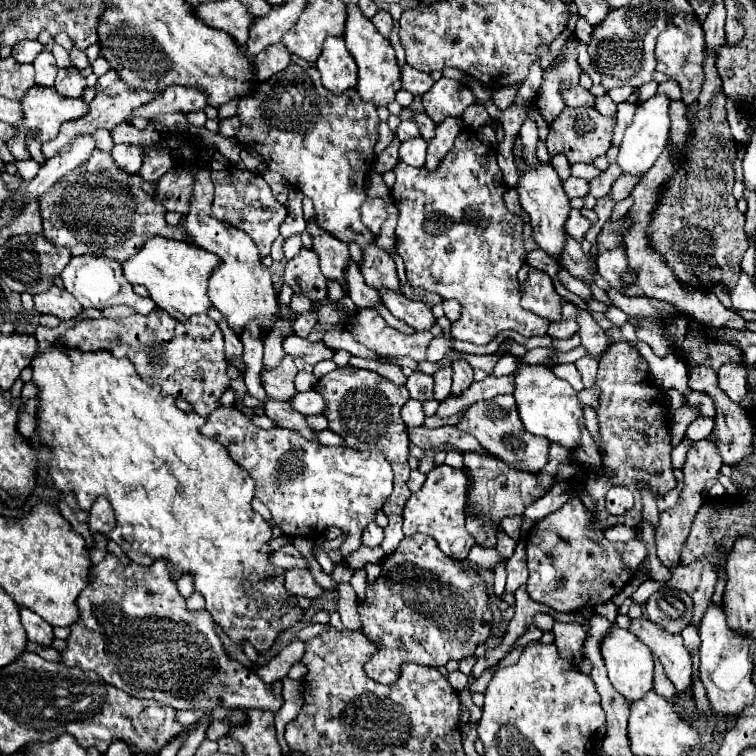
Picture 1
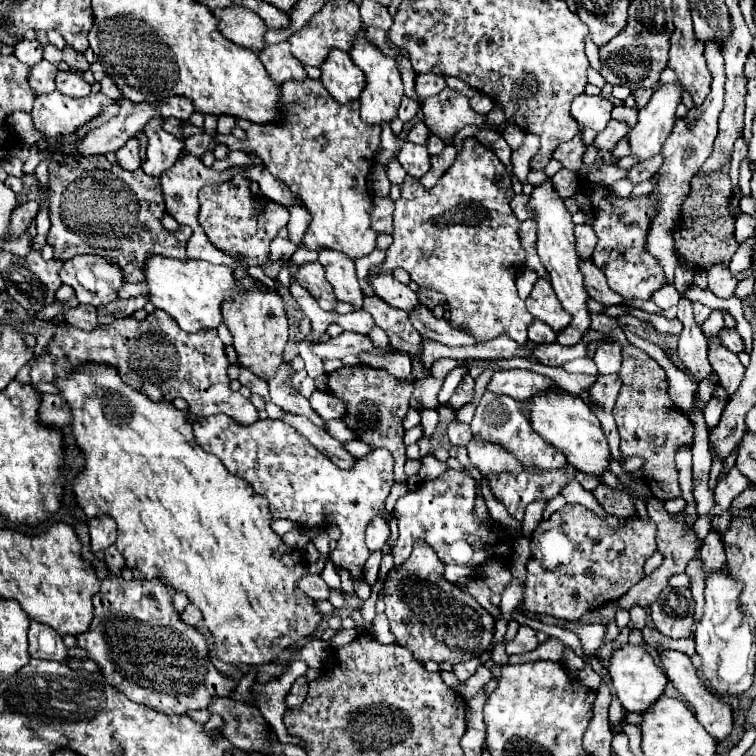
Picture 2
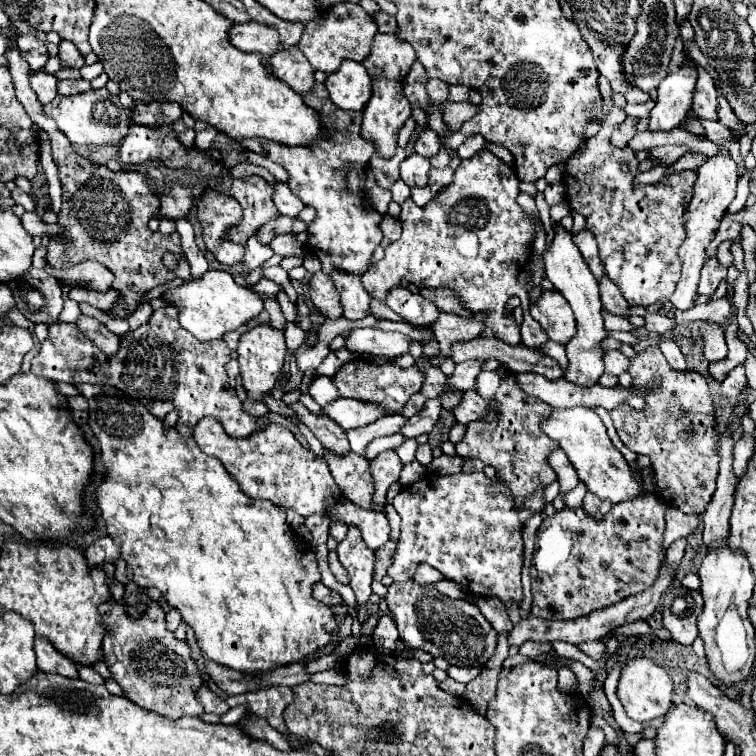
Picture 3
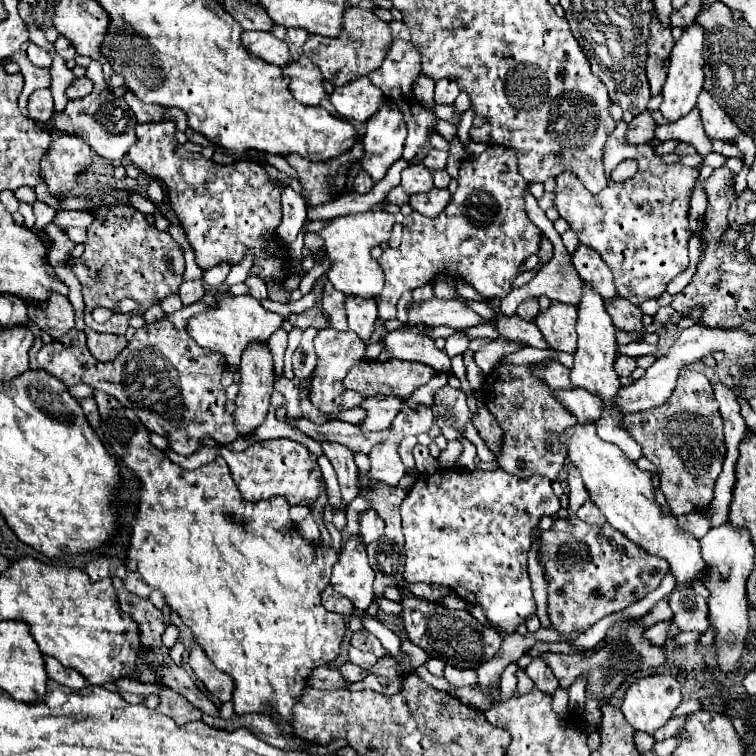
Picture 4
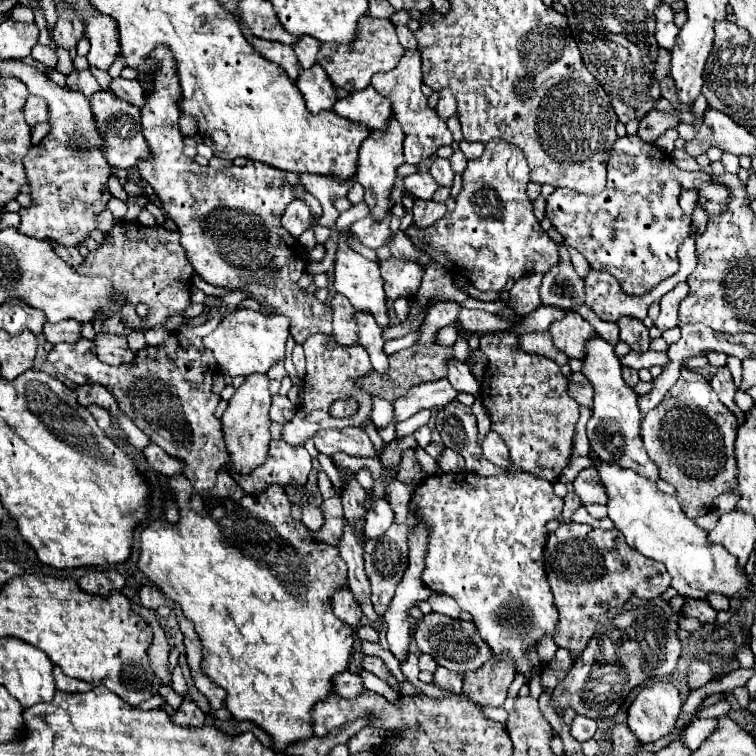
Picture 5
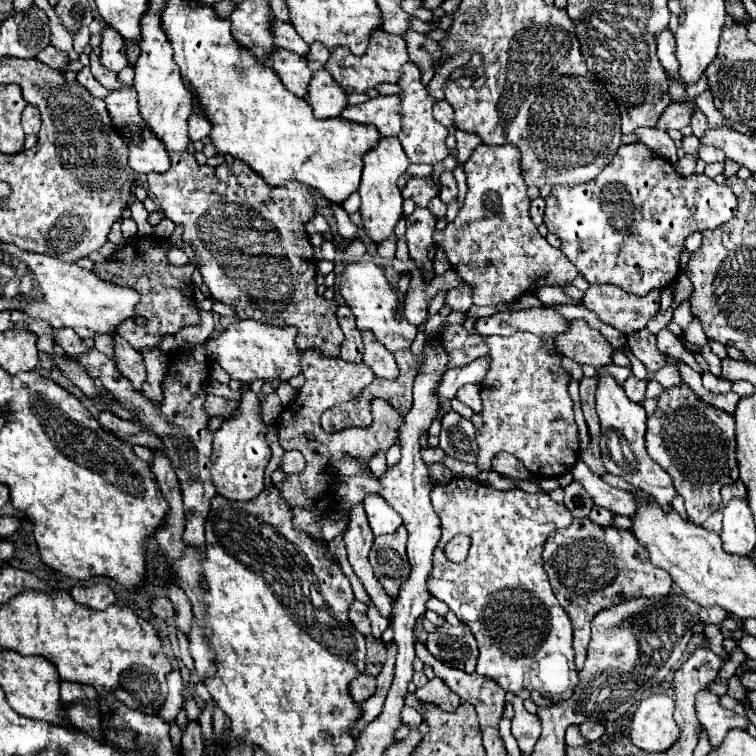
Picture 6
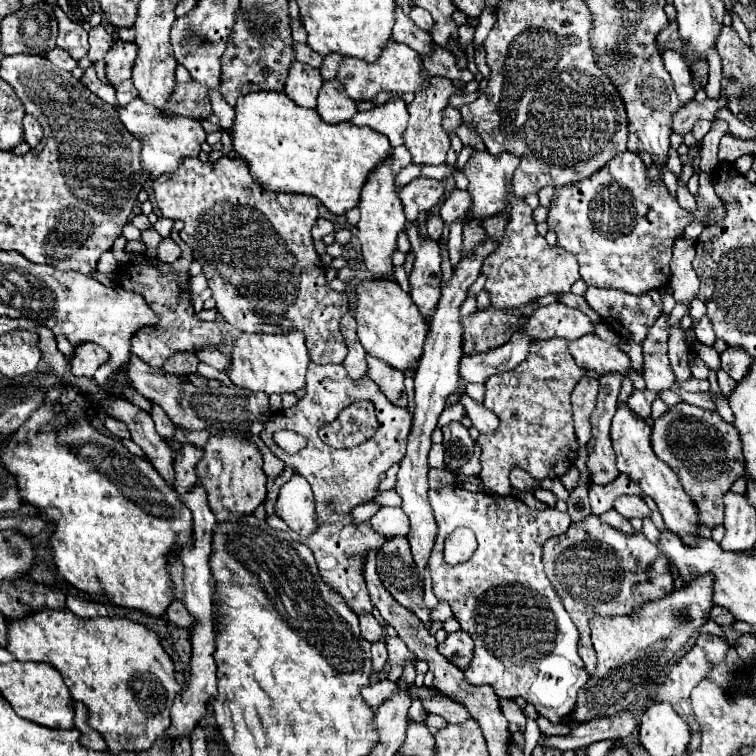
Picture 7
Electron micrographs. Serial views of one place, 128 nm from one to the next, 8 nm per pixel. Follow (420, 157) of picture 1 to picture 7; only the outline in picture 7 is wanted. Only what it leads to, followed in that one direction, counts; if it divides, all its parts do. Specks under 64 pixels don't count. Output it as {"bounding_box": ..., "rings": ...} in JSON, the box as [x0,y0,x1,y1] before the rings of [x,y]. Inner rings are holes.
{"bounding_box":[400,178,444,222],"rings":[[[416,178],[400,190],[400,200],[404,204],[404,214],[408,222],[416,222],[418,214],[434,208],[444,198],[444,184],[432,178]]]}

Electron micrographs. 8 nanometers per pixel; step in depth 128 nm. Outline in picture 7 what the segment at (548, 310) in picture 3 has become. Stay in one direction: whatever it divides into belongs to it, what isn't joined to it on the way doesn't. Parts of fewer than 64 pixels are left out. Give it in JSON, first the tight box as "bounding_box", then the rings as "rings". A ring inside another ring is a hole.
{"bounding_box":[568,336,632,376],"rings":[[[582,336],[580,340],[570,342],[568,348],[580,368],[594,370],[598,376],[608,372],[626,376],[632,368],[630,358],[616,344],[606,342],[598,336]]]}

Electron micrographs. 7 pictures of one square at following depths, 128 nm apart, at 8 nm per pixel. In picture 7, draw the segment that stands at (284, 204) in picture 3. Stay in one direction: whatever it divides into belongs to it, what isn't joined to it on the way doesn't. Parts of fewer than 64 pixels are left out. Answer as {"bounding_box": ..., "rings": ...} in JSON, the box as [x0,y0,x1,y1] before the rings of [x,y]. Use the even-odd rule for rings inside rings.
{"bounding_box":[312,218,334,240],"rings":[[[318,218],[314,228],[312,228],[312,238],[314,240],[322,240],[326,234],[334,232],[334,224],[330,220],[324,220],[324,218]]]}

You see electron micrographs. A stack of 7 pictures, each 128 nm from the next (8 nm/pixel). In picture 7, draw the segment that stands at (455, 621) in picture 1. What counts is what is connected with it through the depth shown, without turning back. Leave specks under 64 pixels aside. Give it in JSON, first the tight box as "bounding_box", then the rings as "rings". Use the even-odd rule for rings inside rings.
{"bounding_box":[438,630,474,670],"rings":[[[458,630],[454,634],[450,634],[446,638],[446,642],[438,644],[438,652],[442,656],[446,656],[454,666],[458,666],[460,670],[464,670],[470,660],[472,660],[472,652],[474,652],[474,642],[468,636],[468,632]]]}

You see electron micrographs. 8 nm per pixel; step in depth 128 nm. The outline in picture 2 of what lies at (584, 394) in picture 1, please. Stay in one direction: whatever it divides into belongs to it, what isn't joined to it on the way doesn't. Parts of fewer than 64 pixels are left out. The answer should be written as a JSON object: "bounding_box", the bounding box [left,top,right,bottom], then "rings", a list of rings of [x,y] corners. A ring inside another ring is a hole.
{"bounding_box":[590,374,625,465],"rings":[[[618,374],[600,376],[598,382],[590,388],[590,394],[596,400],[596,406],[592,406],[592,410],[596,410],[596,414],[600,416],[604,434],[606,434],[608,444],[610,444],[611,456],[622,465],[625,457],[620,451],[620,436],[618,436],[616,422],[614,422],[614,416],[612,416],[612,408],[614,408],[616,396],[620,392],[620,386],[622,386],[622,380],[620,380]]]}

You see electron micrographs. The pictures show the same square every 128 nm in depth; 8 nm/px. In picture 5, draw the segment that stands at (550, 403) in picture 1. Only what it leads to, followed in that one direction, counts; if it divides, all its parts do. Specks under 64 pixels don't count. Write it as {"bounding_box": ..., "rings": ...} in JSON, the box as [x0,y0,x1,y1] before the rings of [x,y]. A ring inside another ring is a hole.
{"bounding_box":[596,460,752,600],"rings":[[[600,460],[596,470],[600,472],[610,496],[610,520],[626,536],[626,542],[634,550],[666,566],[668,574],[672,576],[672,588],[694,600],[706,600],[712,592],[722,594],[728,600],[752,598],[752,582],[746,576],[746,570],[738,566],[736,556],[732,556],[720,544],[712,544],[708,540],[708,532],[682,512],[676,496],[660,492],[656,482],[644,480],[644,476],[638,476],[632,470],[624,470],[618,464],[604,464]]]}

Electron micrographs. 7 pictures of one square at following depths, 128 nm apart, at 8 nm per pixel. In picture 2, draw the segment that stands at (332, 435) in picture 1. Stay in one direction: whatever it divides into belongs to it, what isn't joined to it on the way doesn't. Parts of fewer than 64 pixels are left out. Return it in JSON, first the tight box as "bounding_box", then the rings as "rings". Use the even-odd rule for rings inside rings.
{"bounding_box":[344,440,372,458],"rings":[[[352,440],[352,442],[346,442],[344,446],[346,446],[348,450],[352,450],[352,454],[354,454],[354,456],[358,456],[358,458],[364,458],[366,454],[370,454],[370,452],[372,452],[372,446],[364,444],[362,440]]]}

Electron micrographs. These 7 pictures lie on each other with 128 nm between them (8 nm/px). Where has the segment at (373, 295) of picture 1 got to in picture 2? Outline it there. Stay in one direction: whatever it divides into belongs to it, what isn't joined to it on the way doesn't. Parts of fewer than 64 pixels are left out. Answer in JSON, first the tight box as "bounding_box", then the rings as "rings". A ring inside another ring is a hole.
{"bounding_box":[364,296,430,380],"rings":[[[370,296],[364,298],[364,310],[372,314],[372,318],[376,320],[376,326],[382,328],[394,350],[404,350],[412,356],[412,376],[416,380],[424,380],[430,378],[430,368],[422,364],[420,354],[422,354],[422,342],[424,338],[420,336],[420,332],[412,326],[408,314],[400,312],[398,308],[392,308],[388,304],[384,304],[384,300]]]}

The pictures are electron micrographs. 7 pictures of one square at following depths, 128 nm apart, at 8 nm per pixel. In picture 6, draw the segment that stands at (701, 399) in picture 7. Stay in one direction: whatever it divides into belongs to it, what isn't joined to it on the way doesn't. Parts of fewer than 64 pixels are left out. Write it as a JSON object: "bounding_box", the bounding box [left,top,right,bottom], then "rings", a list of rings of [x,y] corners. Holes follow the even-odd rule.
{"bounding_box":[654,366,680,388],"rings":[[[664,366],[656,376],[654,380],[658,380],[664,388],[672,388],[672,386],[678,386],[680,384],[680,376],[676,374],[676,366]]]}

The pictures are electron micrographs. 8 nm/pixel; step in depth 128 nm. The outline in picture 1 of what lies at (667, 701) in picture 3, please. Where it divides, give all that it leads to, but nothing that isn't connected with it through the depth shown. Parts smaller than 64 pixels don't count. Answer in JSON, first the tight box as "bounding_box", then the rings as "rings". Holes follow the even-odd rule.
{"bounding_box":[602,628,654,702],"rings":[[[616,628],[604,642],[602,642],[602,658],[608,668],[608,678],[612,686],[628,700],[636,702],[640,700],[646,692],[654,688],[654,660],[650,648],[644,646],[630,630]]]}

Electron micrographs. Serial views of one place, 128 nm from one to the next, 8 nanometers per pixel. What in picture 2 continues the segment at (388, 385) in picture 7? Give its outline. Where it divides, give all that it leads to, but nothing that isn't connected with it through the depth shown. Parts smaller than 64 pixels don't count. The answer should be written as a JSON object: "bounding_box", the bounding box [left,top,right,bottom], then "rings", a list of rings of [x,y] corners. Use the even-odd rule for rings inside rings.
{"bounding_box":[318,250,364,310],"rings":[[[324,250],[318,254],[320,254],[318,262],[324,266],[326,278],[334,286],[336,298],[340,302],[352,304],[354,310],[362,310],[364,294],[356,278],[354,262],[348,260],[348,256],[340,256],[340,252],[332,252],[332,250]]]}

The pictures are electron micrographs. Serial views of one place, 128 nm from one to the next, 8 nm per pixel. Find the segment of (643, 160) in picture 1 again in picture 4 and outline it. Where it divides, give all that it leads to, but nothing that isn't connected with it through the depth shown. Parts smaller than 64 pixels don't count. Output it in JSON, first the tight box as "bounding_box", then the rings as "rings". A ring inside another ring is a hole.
{"bounding_box":[660,20,706,122],"rings":[[[694,20],[688,28],[684,28],[680,40],[676,40],[676,46],[670,54],[670,70],[668,70],[668,78],[666,84],[662,88],[662,96],[664,102],[660,106],[660,112],[664,114],[664,118],[668,122],[676,122],[678,118],[686,116],[694,106],[696,106],[696,98],[702,92],[702,84],[704,84],[704,34],[706,30]]]}

